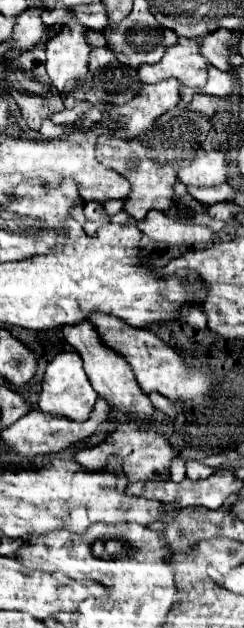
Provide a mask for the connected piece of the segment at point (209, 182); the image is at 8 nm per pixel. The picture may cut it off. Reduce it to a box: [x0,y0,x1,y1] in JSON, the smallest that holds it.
[180,152,226,186]

